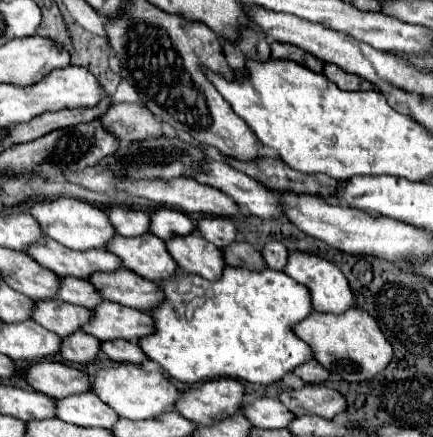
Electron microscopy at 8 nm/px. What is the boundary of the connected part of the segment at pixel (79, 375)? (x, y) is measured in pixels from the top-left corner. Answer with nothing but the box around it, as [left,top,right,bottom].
[25,360,89,398]

